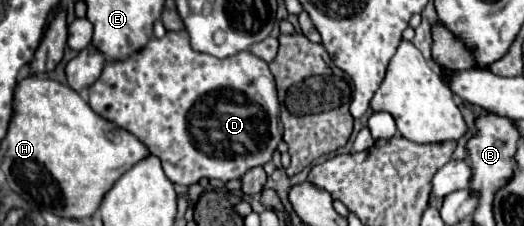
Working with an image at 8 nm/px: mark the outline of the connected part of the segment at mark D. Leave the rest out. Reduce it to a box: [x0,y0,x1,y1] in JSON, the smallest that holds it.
[89,30,283,184]

